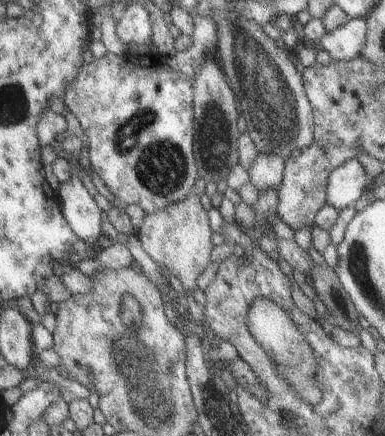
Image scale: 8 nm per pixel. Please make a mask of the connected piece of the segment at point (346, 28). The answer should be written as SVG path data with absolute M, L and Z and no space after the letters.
M363 17L348 19L317 40L318 48L328 52L331 60L347 61L358 57L365 43L366 27Z

